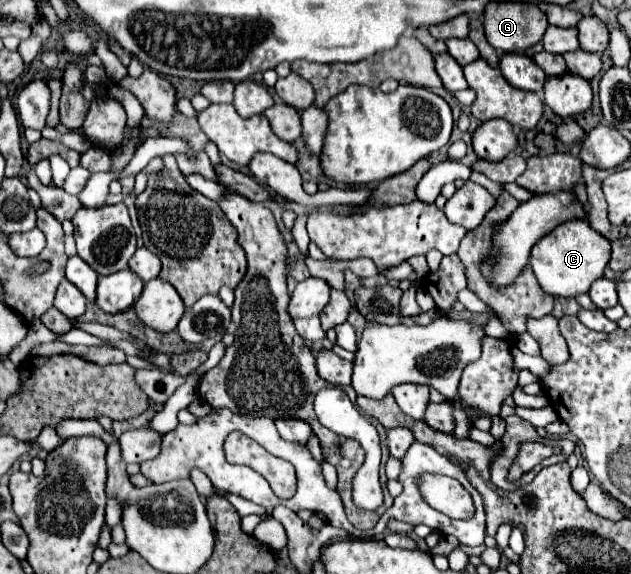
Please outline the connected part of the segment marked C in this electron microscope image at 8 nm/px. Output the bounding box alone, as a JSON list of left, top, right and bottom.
[530,219,610,297]

